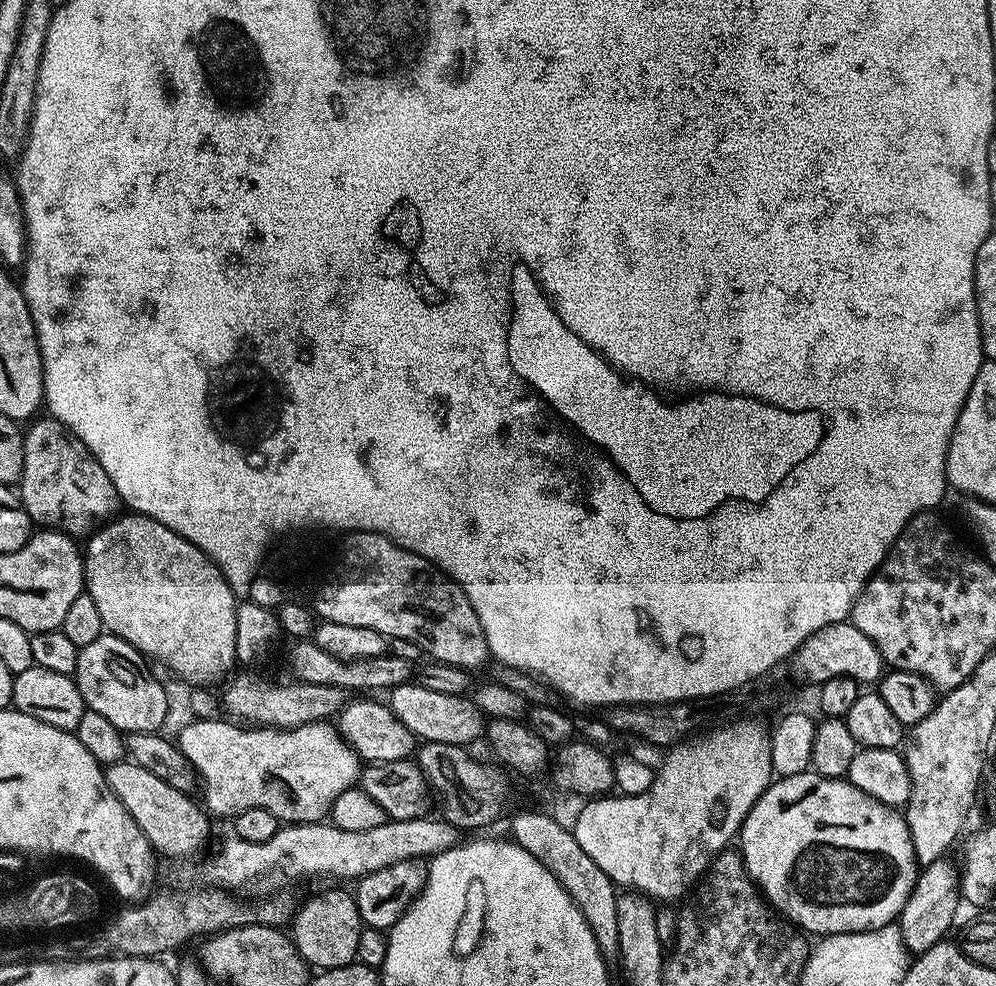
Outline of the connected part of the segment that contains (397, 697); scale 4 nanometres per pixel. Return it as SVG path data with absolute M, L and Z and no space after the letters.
M400 682L391 689L392 712L421 741L430 744L459 744L472 746L486 732L486 715L467 695L438 694L438 690L426 690L419 682Z

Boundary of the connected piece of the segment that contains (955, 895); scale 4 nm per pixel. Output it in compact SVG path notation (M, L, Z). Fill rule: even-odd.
M948 858L929 864L916 877L912 896L904 903L898 917L898 927L909 953L919 954L941 943L956 920L956 911L962 905L962 876Z

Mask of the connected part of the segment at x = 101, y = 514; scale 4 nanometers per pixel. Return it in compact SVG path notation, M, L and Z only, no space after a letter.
M37 419L24 437L24 473L20 477L18 495L20 503L30 514L33 525L44 530L63 532L73 538L87 538L101 526L117 519L122 512L122 501L110 474L92 456L92 451L77 436L67 431L57 420Z

